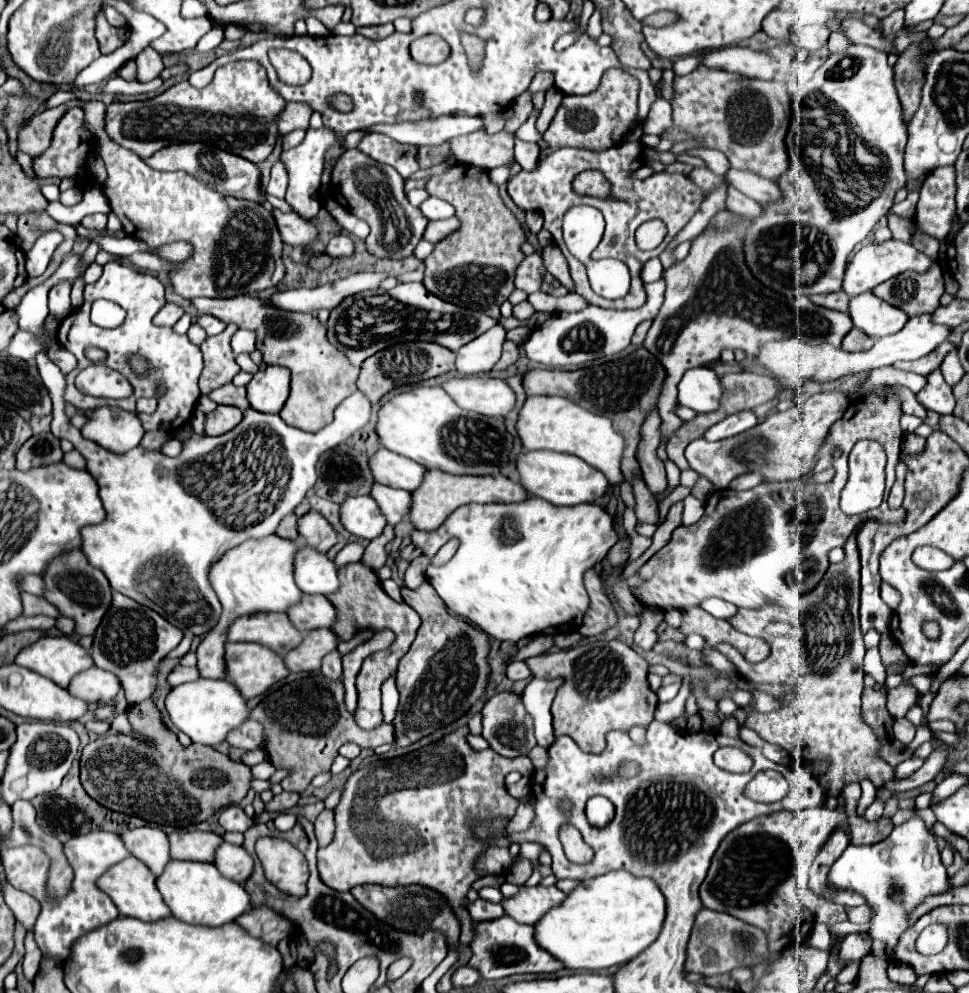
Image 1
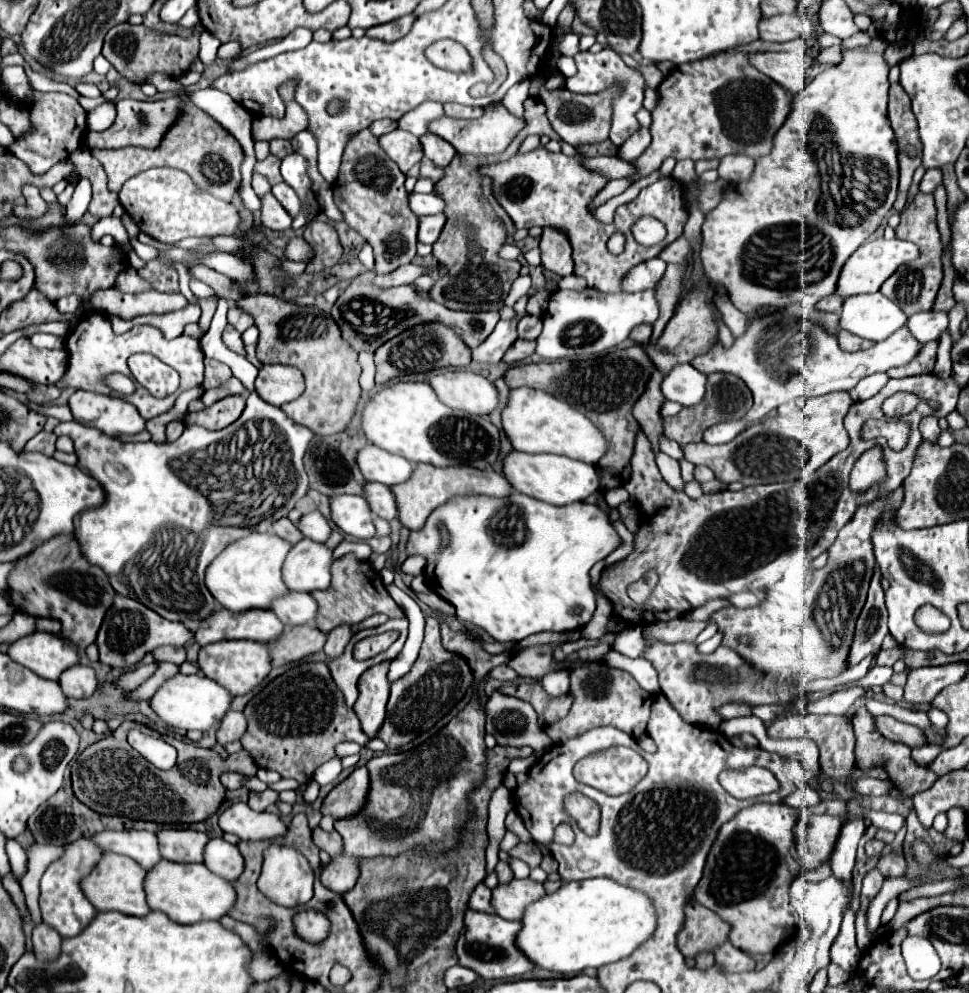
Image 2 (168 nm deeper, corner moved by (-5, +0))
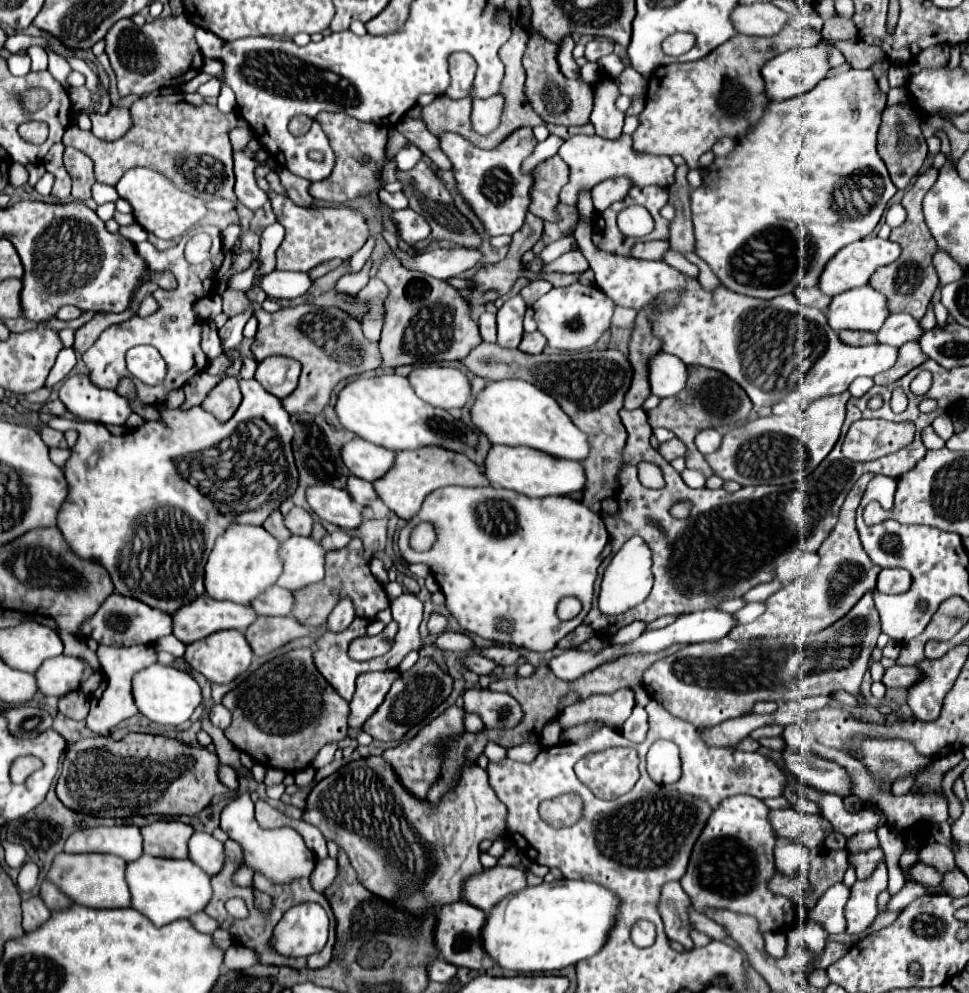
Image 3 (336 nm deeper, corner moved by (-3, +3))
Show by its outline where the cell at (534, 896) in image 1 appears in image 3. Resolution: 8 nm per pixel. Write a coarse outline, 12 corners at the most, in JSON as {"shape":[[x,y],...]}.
{"shape":[[493,867],[473,875],[463,899],[481,911],[527,887],[515,867]]}

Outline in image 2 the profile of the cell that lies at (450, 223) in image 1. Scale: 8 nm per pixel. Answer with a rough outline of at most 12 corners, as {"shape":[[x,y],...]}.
{"shape":[[443,214],[419,218],[419,242],[433,244],[441,234]]}

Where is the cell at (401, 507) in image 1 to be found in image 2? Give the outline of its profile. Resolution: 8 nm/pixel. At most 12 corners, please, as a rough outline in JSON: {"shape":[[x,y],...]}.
{"shape":[[365,482],[375,516],[393,520],[397,504],[389,486]]}

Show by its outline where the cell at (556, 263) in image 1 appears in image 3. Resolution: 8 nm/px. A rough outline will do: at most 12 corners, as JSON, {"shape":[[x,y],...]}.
{"shape":[[559,155],[535,169],[531,213],[559,221],[559,191],[569,167]]}

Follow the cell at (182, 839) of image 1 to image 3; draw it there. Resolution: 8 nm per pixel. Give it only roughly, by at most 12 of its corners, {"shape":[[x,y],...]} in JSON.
{"shape":[[181,821],[141,827],[147,855],[187,859],[193,827]]}

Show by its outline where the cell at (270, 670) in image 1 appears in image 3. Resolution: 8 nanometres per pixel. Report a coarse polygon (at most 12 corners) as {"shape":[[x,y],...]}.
{"shape":[[239,631],[187,645],[185,661],[227,685],[249,669],[251,645]]}

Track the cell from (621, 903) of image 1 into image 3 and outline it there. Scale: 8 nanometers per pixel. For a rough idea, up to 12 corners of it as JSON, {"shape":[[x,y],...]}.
{"shape":[[561,879],[489,911],[505,969],[565,969],[599,953],[619,895]]}

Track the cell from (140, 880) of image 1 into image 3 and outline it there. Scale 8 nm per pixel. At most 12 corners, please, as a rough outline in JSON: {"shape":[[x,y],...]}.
{"shape":[[59,853],[49,869],[75,903],[131,907],[127,861]]}

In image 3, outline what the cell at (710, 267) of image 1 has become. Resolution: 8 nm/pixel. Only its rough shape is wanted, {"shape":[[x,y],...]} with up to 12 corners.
{"shape":[[669,241],[637,243],[631,257],[663,259]]}

